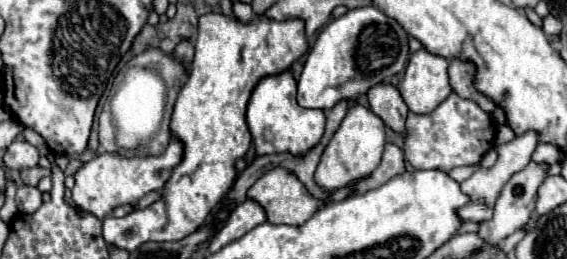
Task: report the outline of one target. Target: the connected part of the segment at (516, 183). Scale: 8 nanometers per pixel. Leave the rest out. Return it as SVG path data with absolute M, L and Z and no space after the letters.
M529 161L529 165L523 171L517 171L503 187L503 191L499 193L499 199L495 203L495 213L491 221L483 221L479 235L487 241L487 243L501 243L505 237L509 237L511 233L515 233L517 229L521 229L523 225L527 225L527 221L531 219L531 213L535 211L535 201L537 201L537 191L543 185L543 179L547 179L549 175L549 165L547 163L535 163Z

